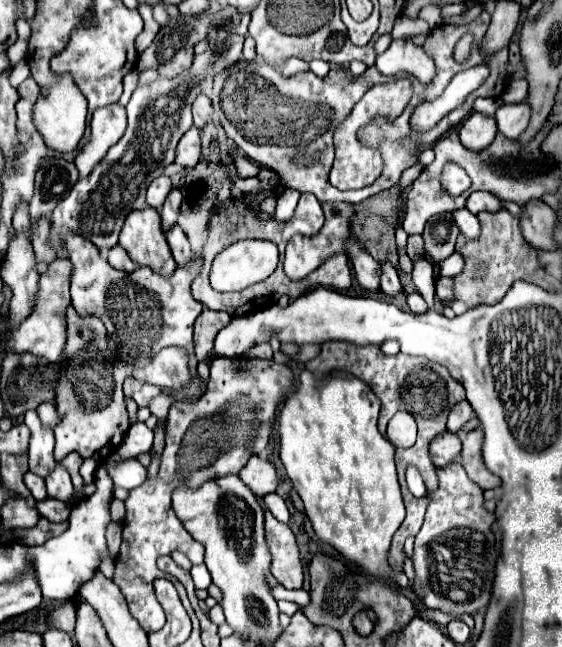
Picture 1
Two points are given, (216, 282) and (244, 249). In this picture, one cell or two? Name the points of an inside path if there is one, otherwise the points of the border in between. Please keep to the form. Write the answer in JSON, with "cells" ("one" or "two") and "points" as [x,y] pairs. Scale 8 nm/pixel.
{"cells":"one","points":[[237,268]]}

